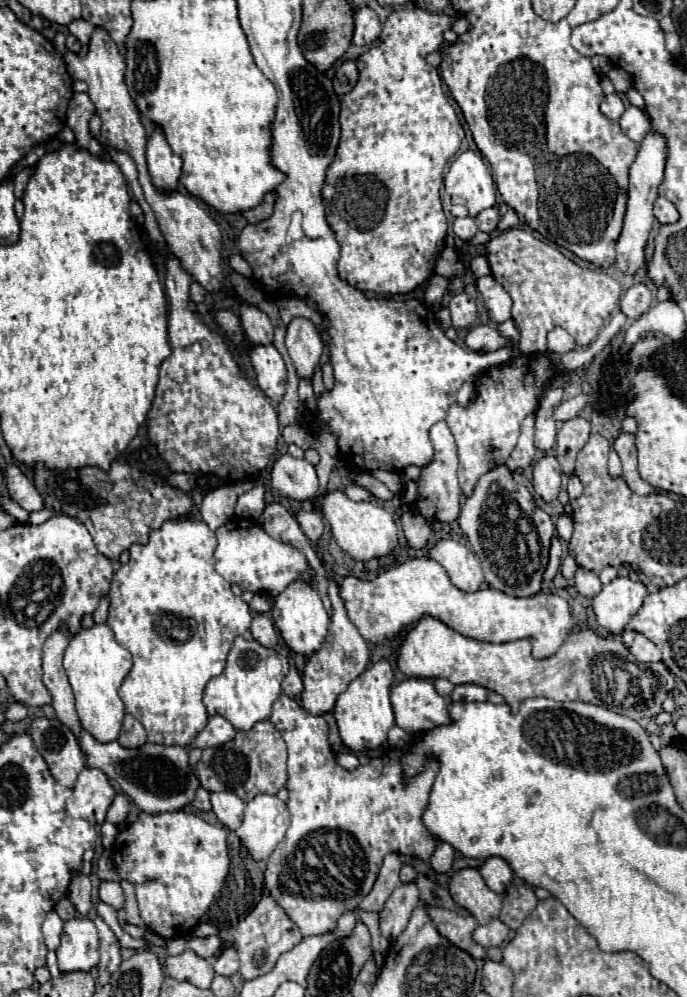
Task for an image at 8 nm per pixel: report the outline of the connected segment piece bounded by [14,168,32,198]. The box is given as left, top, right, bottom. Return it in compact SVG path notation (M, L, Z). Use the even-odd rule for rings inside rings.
M26 168L26 170L22 170L20 174L16 174L16 178L14 178L14 196L16 198L22 198L22 194L24 194L24 186L26 186L26 182L28 182L28 176L30 176L30 168Z

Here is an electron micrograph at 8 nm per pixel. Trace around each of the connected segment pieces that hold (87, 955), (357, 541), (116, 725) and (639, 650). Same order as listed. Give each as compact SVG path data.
M76 916L64 922L62 942L56 950L58 966L62 972L76 972L76 970L92 970L100 956L98 956L98 930L90 918Z
M334 490L322 498L322 512L324 520L332 528L338 546L344 552L348 552L354 560L368 562L372 558L390 556L400 544L400 526L396 524L394 516L382 506L376 506L372 502L352 502L344 492Z
M94 624L70 638L64 654L64 670L76 696L76 712L82 728L98 742L116 740L124 720L124 704L118 696L118 688L132 670L132 654L114 640L114 632L108 624Z
M636 634L634 642L630 646L630 652L634 654L636 662L646 662L646 664L660 662L660 650L656 648L654 642L650 642L648 638L644 638L642 634Z

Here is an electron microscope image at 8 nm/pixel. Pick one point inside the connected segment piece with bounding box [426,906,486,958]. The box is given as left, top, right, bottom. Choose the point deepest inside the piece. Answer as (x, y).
(457, 929)

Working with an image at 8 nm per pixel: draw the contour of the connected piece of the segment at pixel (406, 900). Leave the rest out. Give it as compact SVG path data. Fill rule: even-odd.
M414 882L400 884L380 912L380 932L386 940L394 942L408 926L410 914L418 904L418 888Z

